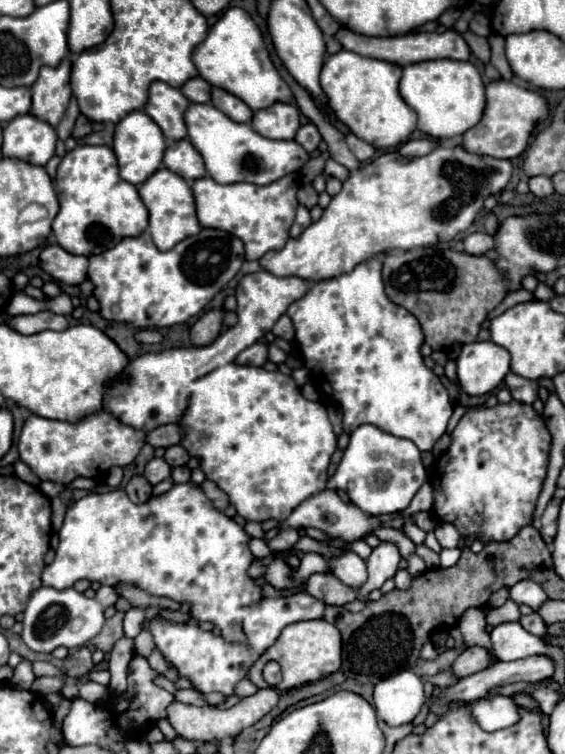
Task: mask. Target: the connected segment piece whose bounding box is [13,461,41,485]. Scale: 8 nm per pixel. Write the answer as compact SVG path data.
M15 461L13 469L15 469L15 473L17 473L19 479L23 479L23 481L27 481L27 483L31 483L31 485L39 485L39 483L41 483L41 481L31 473L31 469L29 469L23 461Z

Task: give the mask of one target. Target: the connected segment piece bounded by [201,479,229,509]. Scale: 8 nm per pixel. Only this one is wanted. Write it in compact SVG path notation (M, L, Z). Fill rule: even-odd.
M203 481L203 485L201 485L201 489L205 491L205 495L207 495L207 499L211 499L213 503L215 503L215 507L217 509L227 509L227 505L229 505L229 497L213 483L213 481Z

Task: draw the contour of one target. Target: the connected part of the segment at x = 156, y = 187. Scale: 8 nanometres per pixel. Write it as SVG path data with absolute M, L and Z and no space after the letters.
M161 167L145 183L137 185L137 189L139 189L139 197L143 199L149 211L149 233L159 251L169 251L181 239L187 239L189 235L197 235L201 231L201 225L197 223L197 215L195 215L195 199L191 187L185 179L173 175L173 171Z

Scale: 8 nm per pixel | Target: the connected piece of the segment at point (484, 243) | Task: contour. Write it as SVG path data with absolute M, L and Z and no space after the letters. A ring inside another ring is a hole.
M473 233L473 235L467 235L463 239L463 243L473 243L471 247L467 247L467 251L473 251L473 253L485 253L487 249L493 249L493 237L485 237L485 233Z

